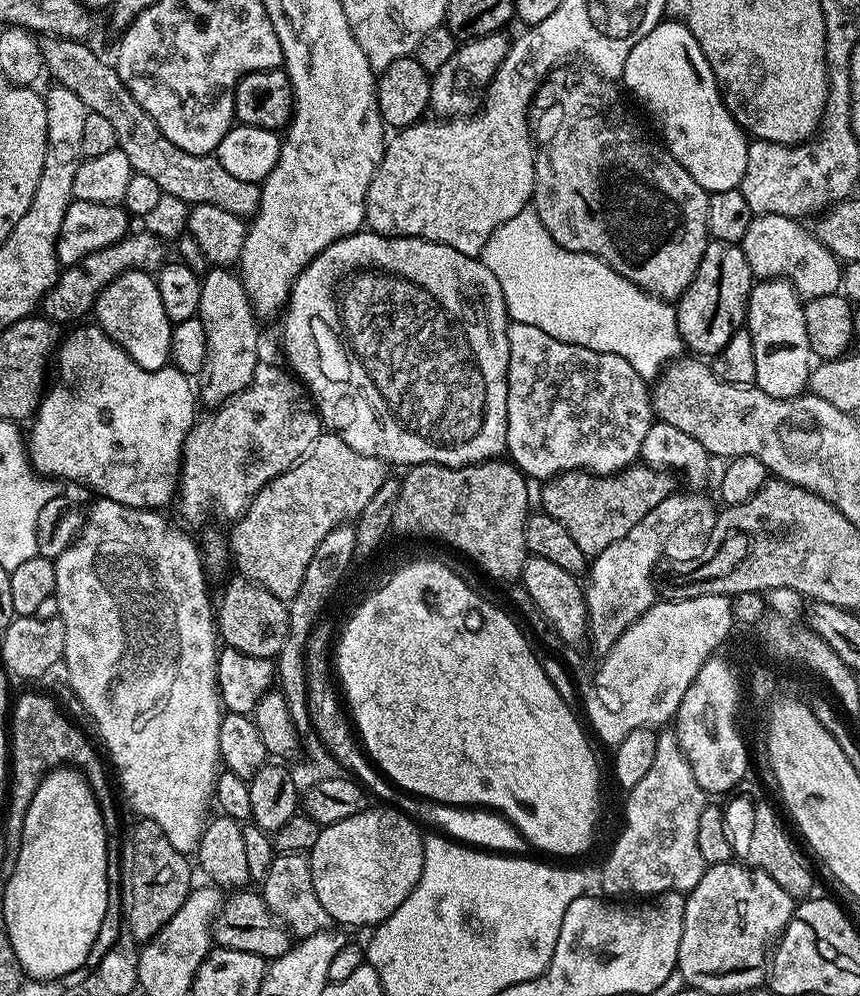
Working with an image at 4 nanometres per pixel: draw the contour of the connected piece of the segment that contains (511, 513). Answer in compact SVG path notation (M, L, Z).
M504 458L495 460L484 460L480 464L466 464L463 468L447 468L444 464L413 464L403 474L400 481L401 492L397 500L397 506L394 510L391 531L393 533L401 532L399 535L404 538L425 538L424 536L441 536L452 548L457 548L460 552L465 552L482 571L488 576L493 576L496 580L510 580L516 582L524 575L524 564L530 555L526 546L526 522L530 515L528 508L528 484L523 472L515 464Z

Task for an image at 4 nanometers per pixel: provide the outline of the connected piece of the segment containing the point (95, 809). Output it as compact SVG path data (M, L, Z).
M61 766L41 780L26 810L18 858L9 872L12 873L4 888L2 923L26 976L38 980L58 979L85 967L90 946L94 946L94 938L98 938L98 930L102 930L102 918L106 918L107 830L100 804L83 772Z

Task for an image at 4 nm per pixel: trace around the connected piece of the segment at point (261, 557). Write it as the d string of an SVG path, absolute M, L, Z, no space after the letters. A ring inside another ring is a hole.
M325 431L316 440L315 446L311 452L300 461L299 464L292 465L288 471L284 472L278 478L274 478L264 487L259 494L250 502L250 506L244 511L243 515L235 521L230 531L230 556L238 567L239 575L250 581L255 581L285 602L292 599L296 595L298 586L302 586L302 574L306 574L306 566L310 566L310 558L314 558L314 550L318 546L318 542L322 542L322 538L326 538L326 534L330 534L330 530L337 528L339 524L347 524L355 521L363 507L369 502L370 498L377 493L378 488L382 486L386 477L386 465L383 460L374 458L370 454L358 454L358 450L350 450L350 446L346 446L346 442L342 442L342 438L338 438L333 432Z

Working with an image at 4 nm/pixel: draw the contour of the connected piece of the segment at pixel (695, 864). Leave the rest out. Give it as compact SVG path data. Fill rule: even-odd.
M661 731L656 737L654 763L651 764L650 771L642 777L642 782L638 782L638 786L634 786L627 793L628 805L624 808L624 829L621 830L620 837L617 838L616 845L612 848L612 853L605 858L604 869L600 872L600 884L609 892L605 893L612 898L628 898L624 896L652 896L651 898L659 898L663 896L665 892L687 894L691 892L694 886L698 886L698 882L702 878L702 874L706 867L704 859L702 858L702 853L698 850L698 822L702 819L702 810L706 807L706 794L702 790L702 786L698 786L697 779L694 778L694 770L690 768L690 762L682 750L682 746L676 737L675 731L664 731Z

